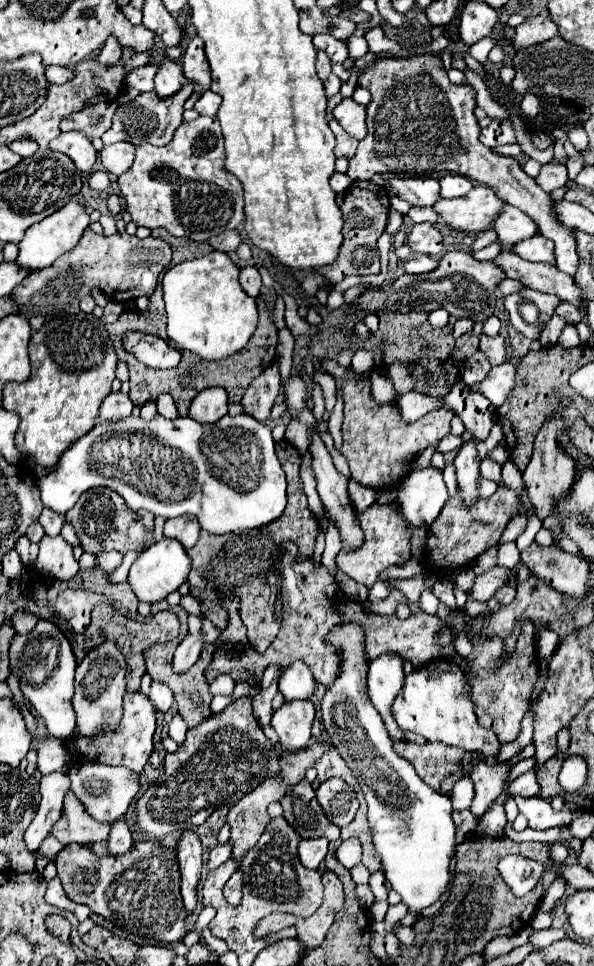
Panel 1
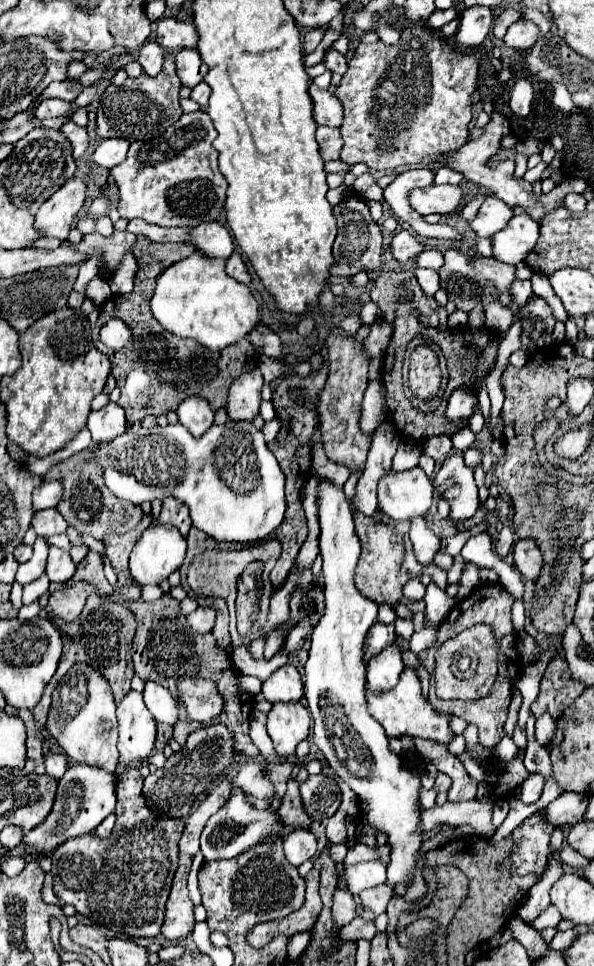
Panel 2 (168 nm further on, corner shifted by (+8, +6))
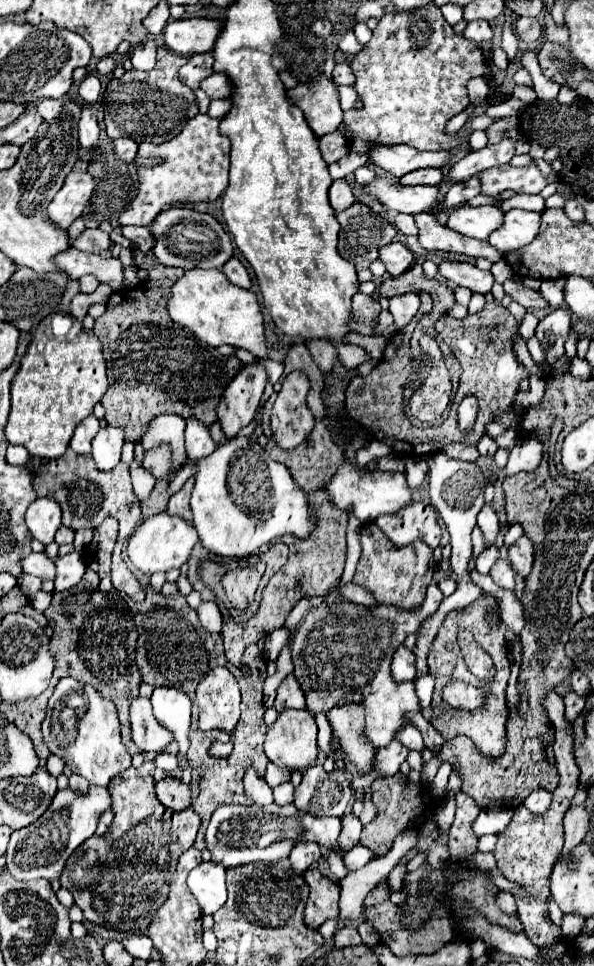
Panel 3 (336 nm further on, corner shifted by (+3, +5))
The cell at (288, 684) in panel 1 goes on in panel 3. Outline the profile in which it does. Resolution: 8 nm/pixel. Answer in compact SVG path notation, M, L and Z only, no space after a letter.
M287 675L285 681L281 683L281 687L277 689L275 709L281 713L285 709L303 709L303 707L305 707L305 695L303 695L297 679L293 679L293 675Z

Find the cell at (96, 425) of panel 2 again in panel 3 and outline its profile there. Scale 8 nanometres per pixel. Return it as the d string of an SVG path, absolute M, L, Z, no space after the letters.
M103 427L99 429L97 437L93 439L93 459L97 463L97 469L101 471L113 471L121 459L123 449L123 433L119 427Z

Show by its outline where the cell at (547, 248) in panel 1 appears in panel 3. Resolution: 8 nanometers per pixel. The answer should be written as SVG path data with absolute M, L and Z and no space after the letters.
M511 209L505 213L501 227L489 235L489 243L497 247L503 255L507 251L517 251L517 247L525 247L537 237L539 223L541 223L539 213Z

